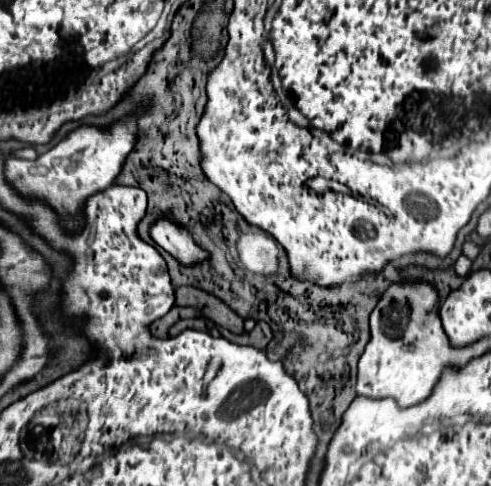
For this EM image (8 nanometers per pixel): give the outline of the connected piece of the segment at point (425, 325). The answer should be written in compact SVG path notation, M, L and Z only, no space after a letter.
M428 283L392 285L372 311L370 329L372 337L358 361L356 395L370 399L394 397L402 409L426 401L448 369L446 363L454 363L454 349L438 317L436 289Z

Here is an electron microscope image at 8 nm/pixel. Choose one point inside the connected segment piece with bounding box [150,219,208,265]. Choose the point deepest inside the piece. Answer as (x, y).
(176, 241)

